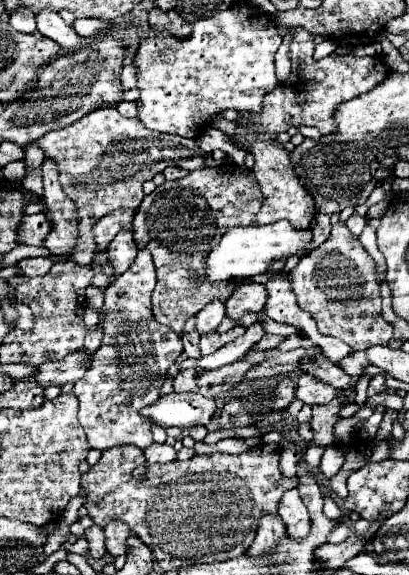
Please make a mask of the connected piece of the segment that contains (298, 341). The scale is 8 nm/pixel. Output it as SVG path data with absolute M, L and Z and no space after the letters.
M294 333L294 335L290 335L284 343L280 343L278 345L278 349L280 351L288 351L288 349L298 349L298 347L304 347L304 349L310 349L310 347L316 347L310 339L306 339L306 335L302 335L302 333Z

